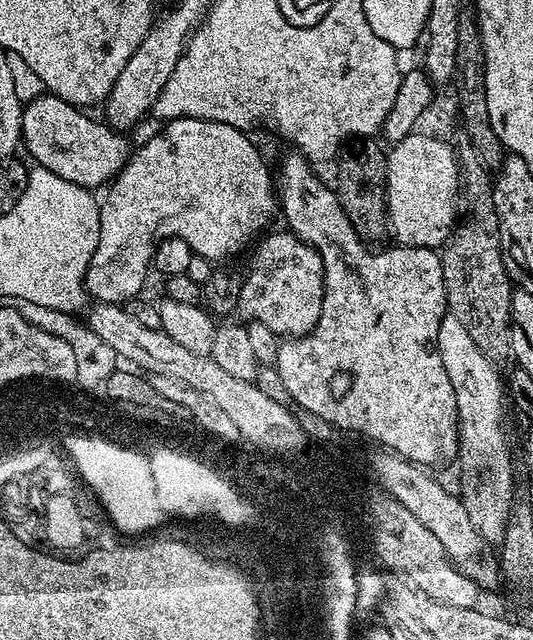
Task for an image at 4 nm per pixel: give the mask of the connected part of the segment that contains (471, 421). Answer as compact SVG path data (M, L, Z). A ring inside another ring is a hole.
M450 313L444 315L441 329L437 333L437 350L445 365L445 373L449 373L449 385L453 385L453 393L457 401L457 417L459 418L459 489L457 495L462 500L469 520L473 523L480 537L489 545L502 544L505 529L509 525L509 513L517 502L515 491L511 488L511 459L507 456L507 439L503 436L503 403L505 407L505 383L499 380L496 364L477 349L476 343L469 337L469 332L462 327L461 321Z

